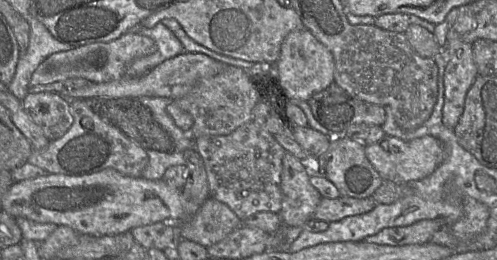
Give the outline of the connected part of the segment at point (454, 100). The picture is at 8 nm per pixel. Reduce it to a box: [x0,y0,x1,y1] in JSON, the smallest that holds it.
[442,40,478,129]

